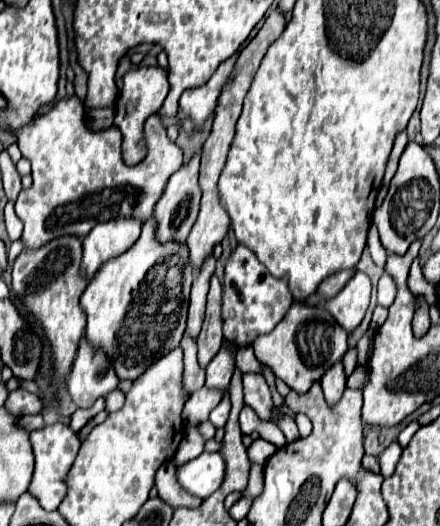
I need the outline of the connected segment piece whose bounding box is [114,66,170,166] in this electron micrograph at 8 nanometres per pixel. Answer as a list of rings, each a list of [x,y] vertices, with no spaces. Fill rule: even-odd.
[[[160,66],[156,68],[132,68],[130,72],[126,72],[124,76],[124,86],[118,94],[116,100],[116,114],[114,114],[114,126],[122,132],[122,158],[124,162],[128,162],[128,166],[134,166],[138,162],[142,162],[142,158],[146,156],[146,146],[143,136],[144,122],[156,114],[168,94],[168,72],[162,70]]]

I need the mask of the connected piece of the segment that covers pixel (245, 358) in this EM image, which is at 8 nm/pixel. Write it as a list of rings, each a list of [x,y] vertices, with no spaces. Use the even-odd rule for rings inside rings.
[[[250,346],[248,348],[238,348],[238,352],[236,352],[236,366],[238,366],[238,370],[242,374],[246,374],[246,372],[260,374],[262,372],[262,364],[256,360],[256,356],[254,356]]]

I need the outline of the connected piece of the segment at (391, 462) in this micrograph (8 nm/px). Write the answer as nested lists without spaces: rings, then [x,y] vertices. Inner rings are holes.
[[[392,442],[392,444],[388,446],[388,450],[384,450],[382,456],[378,456],[380,474],[382,474],[384,478],[388,478],[388,476],[394,474],[394,468],[396,468],[396,464],[398,464],[398,460],[400,460],[400,454],[402,454],[402,448],[398,446],[398,442]]]

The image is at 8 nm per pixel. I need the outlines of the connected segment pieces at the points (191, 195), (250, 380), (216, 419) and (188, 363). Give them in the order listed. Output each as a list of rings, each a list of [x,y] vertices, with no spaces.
[[[196,152],[188,164],[184,164],[178,172],[172,174],[172,178],[168,180],[168,186],[162,194],[162,198],[158,200],[156,208],[154,208],[154,216],[158,222],[158,240],[160,242],[168,242],[168,240],[186,240],[186,236],[190,234],[196,216],[198,216],[198,208],[200,208],[200,186],[198,186],[198,168],[200,168],[200,152]]]
[[[244,376],[244,406],[252,408],[262,422],[270,422],[272,416],[272,394],[264,376]]]
[[[228,394],[224,396],[224,400],[210,412],[210,422],[216,426],[216,428],[222,428],[228,420],[228,414],[230,414],[230,400],[228,400]]]
[[[190,336],[182,338],[182,350],[184,350],[184,389],[187,393],[193,393],[196,388],[204,386],[206,370],[198,366],[196,362],[196,340]]]

